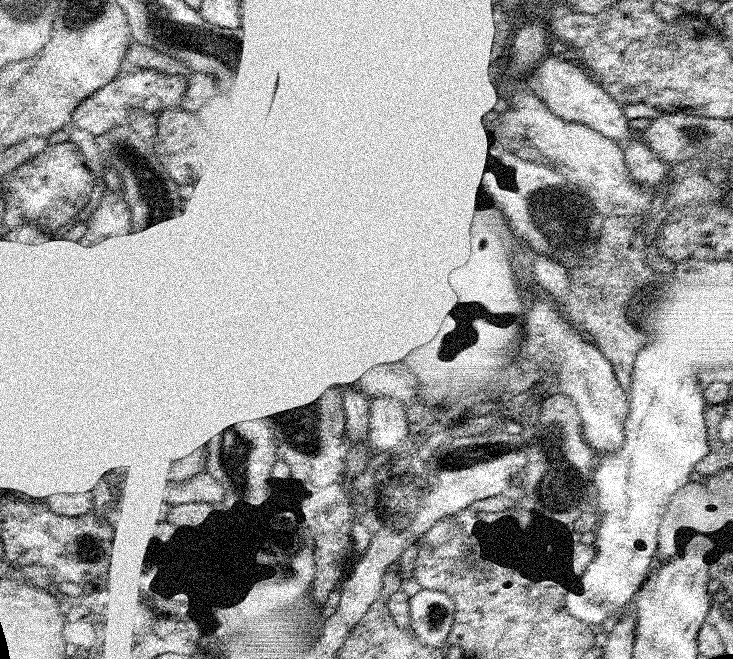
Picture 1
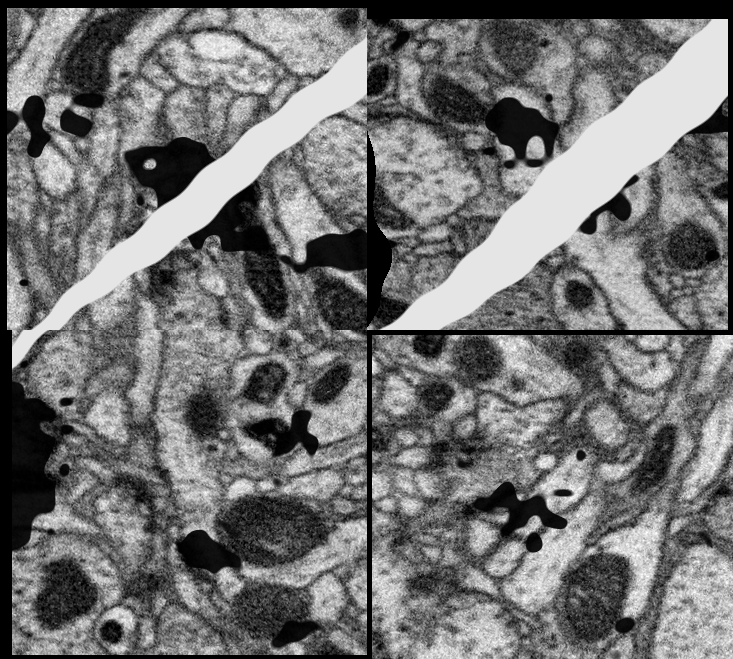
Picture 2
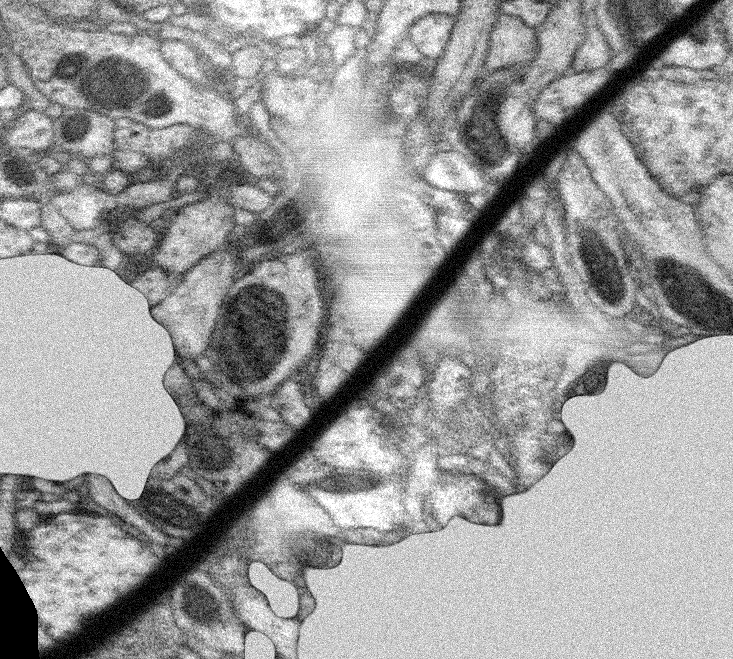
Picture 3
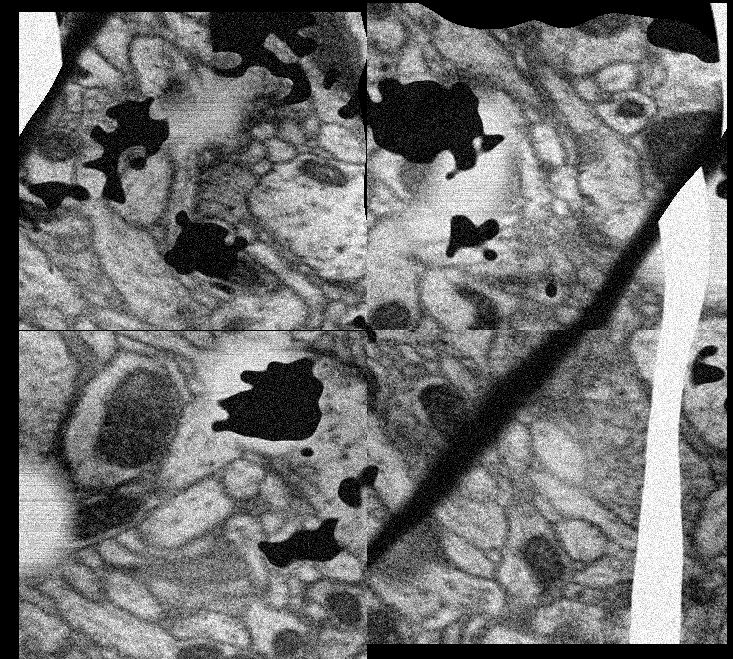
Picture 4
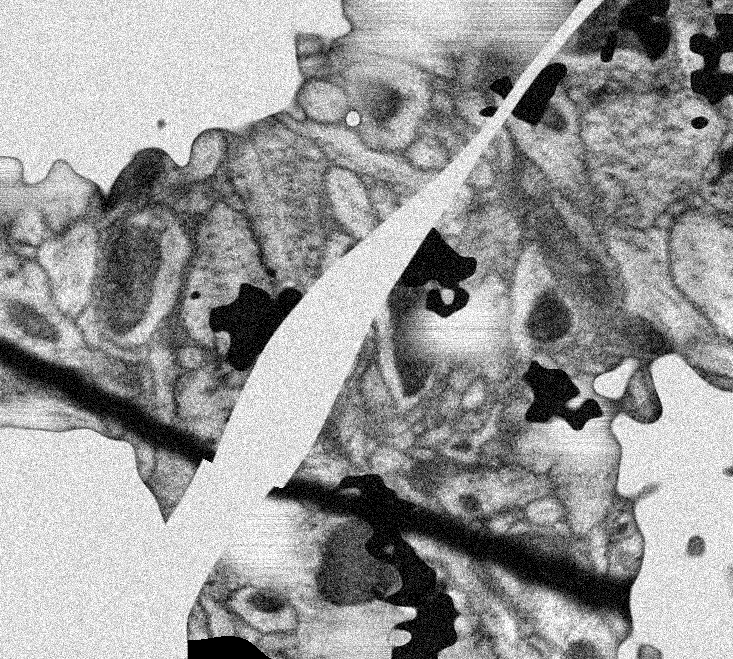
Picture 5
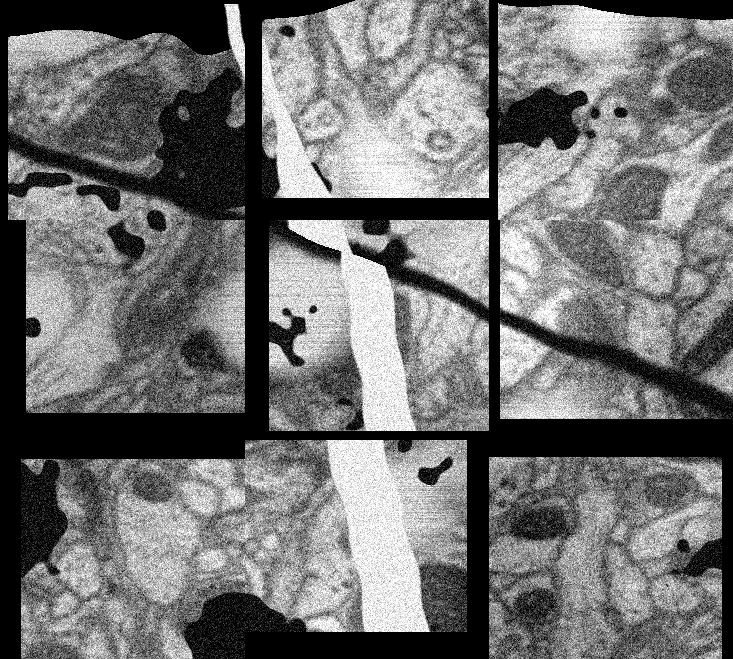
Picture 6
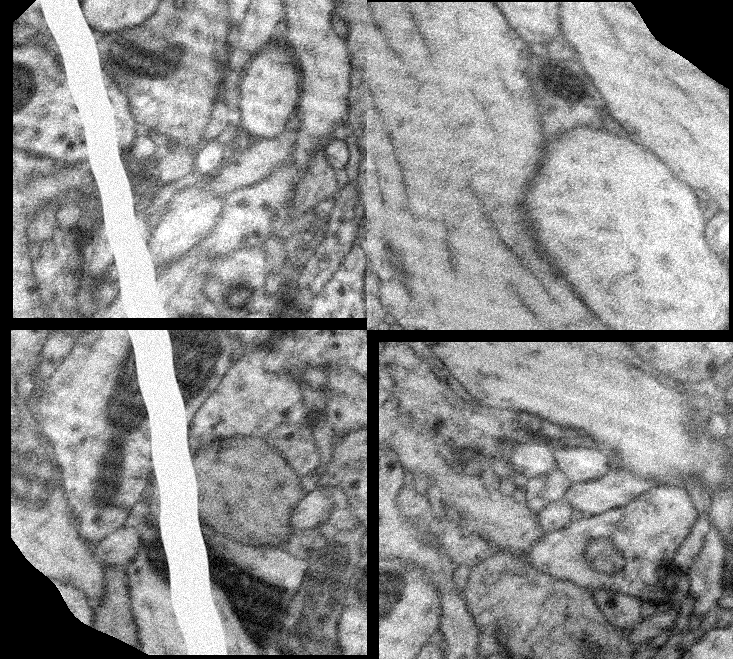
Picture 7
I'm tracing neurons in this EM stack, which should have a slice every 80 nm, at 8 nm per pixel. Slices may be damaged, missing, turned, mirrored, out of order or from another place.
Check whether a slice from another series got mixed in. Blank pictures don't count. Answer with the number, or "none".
7

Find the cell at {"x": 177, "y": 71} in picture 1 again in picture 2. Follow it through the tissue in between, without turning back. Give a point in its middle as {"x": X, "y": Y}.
{"x": 214, "y": 12}

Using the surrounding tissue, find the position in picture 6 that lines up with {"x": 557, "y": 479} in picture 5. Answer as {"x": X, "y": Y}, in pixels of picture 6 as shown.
{"x": 189, "y": 535}

